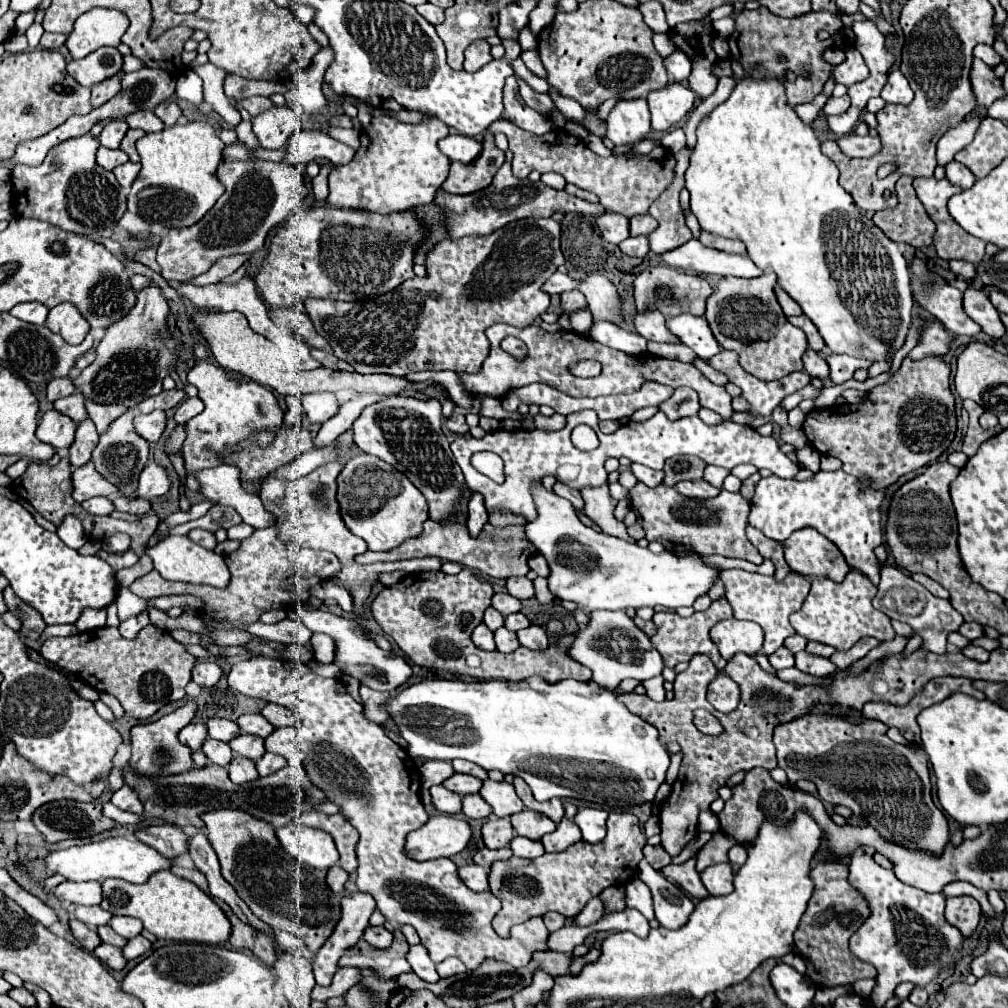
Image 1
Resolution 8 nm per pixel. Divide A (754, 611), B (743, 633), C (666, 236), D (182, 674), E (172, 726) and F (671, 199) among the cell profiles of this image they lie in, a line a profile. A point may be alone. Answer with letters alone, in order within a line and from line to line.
A
B
C F
D
E

